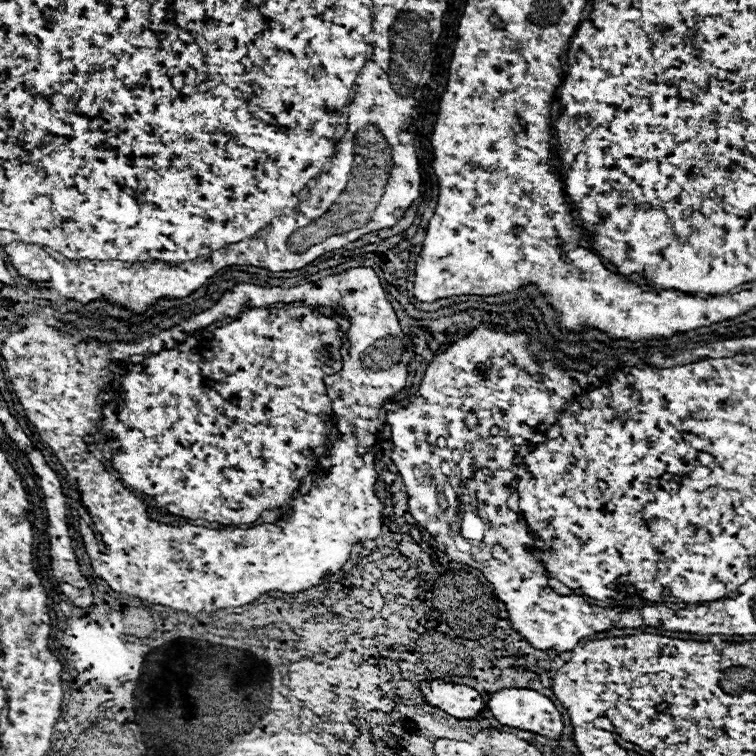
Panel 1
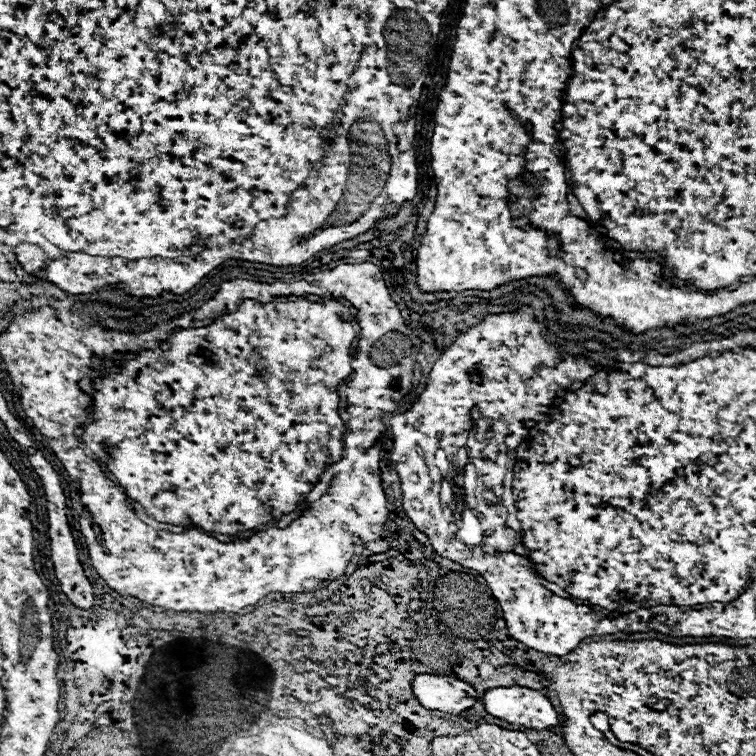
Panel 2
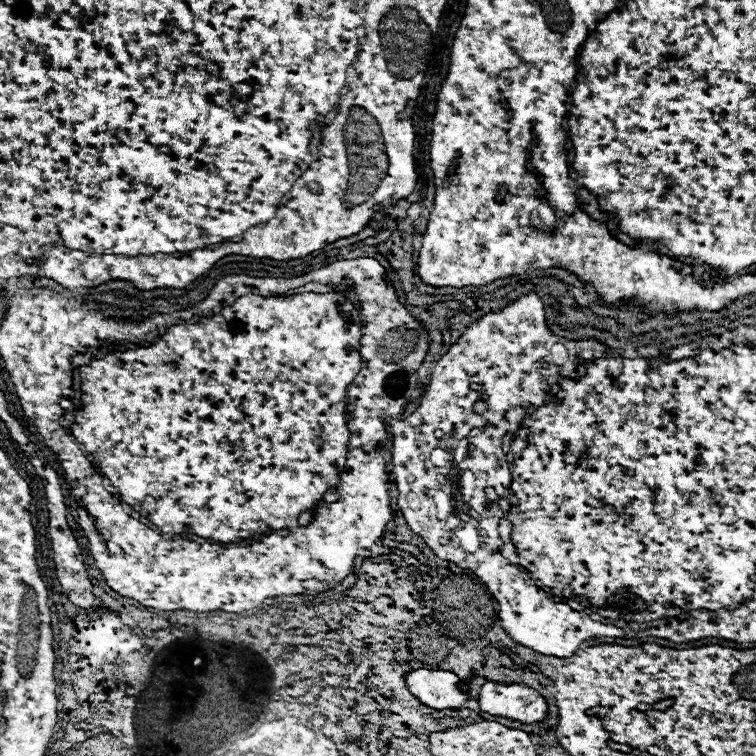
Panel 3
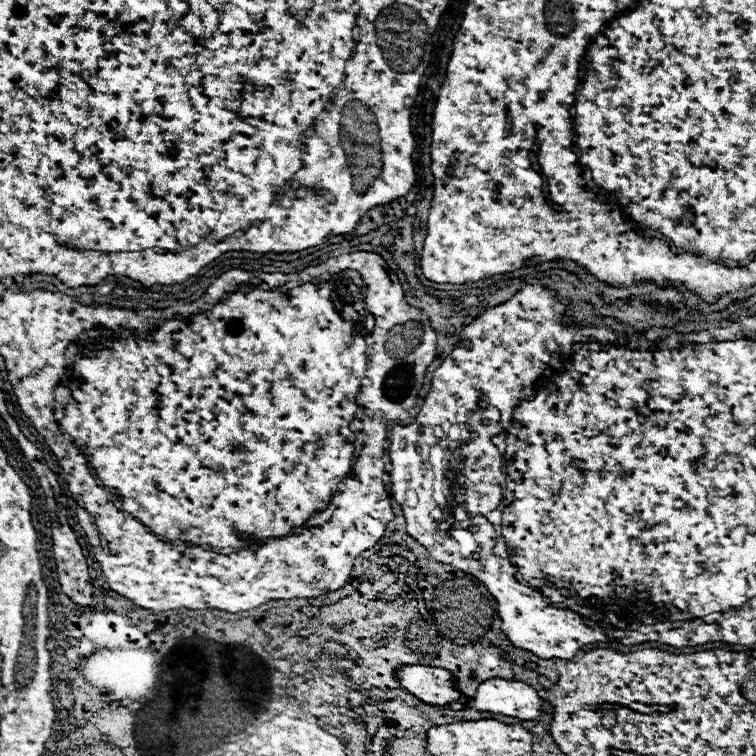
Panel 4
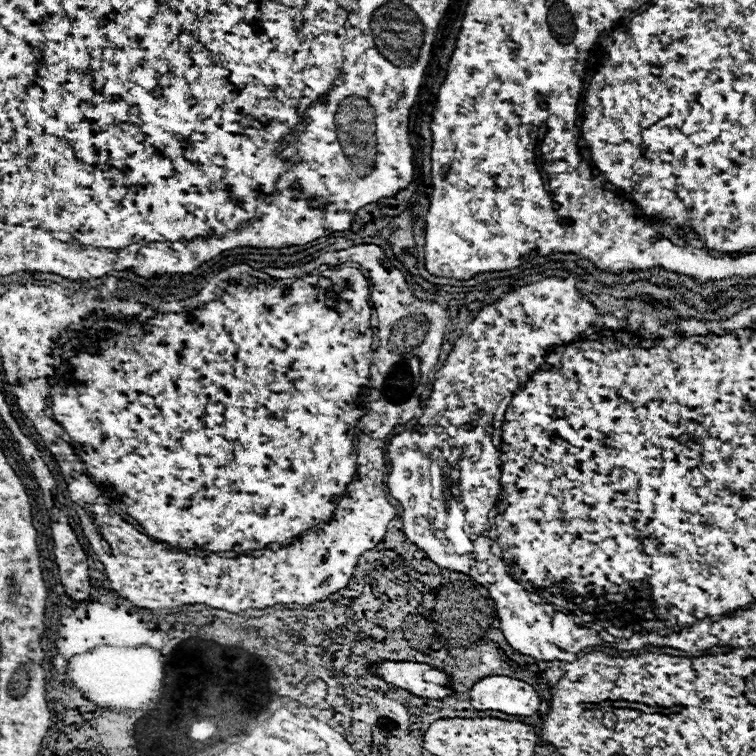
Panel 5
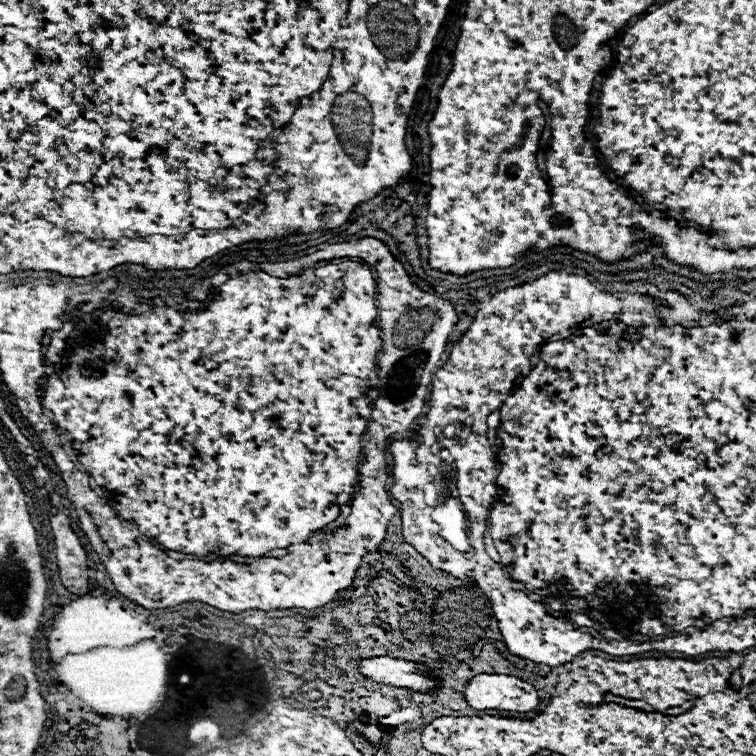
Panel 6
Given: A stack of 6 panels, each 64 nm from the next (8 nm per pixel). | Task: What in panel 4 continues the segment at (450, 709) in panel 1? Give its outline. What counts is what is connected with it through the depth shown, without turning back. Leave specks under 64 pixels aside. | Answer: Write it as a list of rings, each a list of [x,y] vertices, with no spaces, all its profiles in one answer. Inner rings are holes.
[[[402,666],[398,670],[402,688],[414,694],[418,700],[430,706],[448,706],[460,700],[452,672],[430,666]]]

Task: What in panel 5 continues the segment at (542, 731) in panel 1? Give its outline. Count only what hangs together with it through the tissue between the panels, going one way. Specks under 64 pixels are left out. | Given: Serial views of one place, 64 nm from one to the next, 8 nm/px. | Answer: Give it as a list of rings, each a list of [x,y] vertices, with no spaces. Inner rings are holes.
[[[488,676],[470,690],[470,702],[476,710],[498,710],[512,716],[534,716],[540,708],[536,690],[516,678]]]

